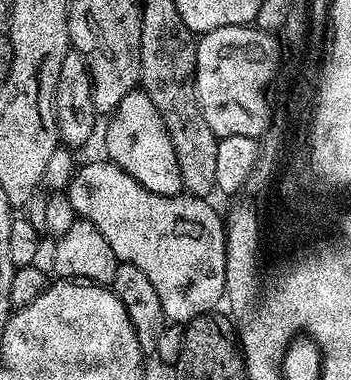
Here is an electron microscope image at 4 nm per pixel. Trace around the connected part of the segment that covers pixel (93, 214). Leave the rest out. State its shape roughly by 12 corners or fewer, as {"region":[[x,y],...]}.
{"region":[[108,160],[67,193],[169,322],[222,305],[225,223]]}

